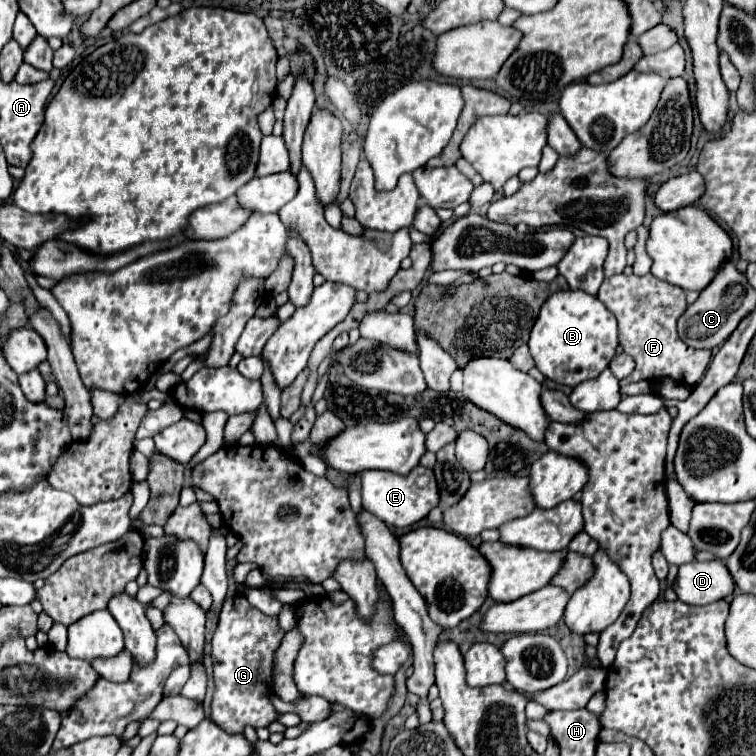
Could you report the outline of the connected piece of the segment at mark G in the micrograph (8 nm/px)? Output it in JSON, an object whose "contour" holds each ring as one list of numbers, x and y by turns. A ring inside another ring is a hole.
{"contour":[[231,595,225,599,223,609,219,613,219,623,217,629,213,633,213,641,211,641,211,659,213,659,213,673,215,673,215,695,213,695,213,711,211,711,211,719,227,733,243,733,245,725,251,727,267,727,277,711,275,707,269,703,267,695,271,693,271,685,269,685,269,673,273,667,273,649,277,649,277,645,281,643,283,633,277,627,277,619,275,617,265,617,263,613,257,613,257,609,253,609,247,601,245,595]]}

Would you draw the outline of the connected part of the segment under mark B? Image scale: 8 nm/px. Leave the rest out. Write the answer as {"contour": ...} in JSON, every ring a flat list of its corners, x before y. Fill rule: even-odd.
{"contour":[[559,291,545,301,531,329,529,351,535,367,553,383,577,387,579,383,599,377,609,365,617,347,617,321,609,309,589,293]]}

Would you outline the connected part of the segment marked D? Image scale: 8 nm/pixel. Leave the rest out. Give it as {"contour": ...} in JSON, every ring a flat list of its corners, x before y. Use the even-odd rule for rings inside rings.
{"contour":[[691,561,679,567,675,593,689,605,709,605,735,591,735,581,723,561]]}

